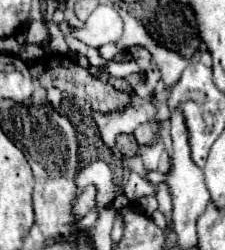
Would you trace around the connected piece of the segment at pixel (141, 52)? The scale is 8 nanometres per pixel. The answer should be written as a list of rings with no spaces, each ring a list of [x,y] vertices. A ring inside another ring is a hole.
[[[136,45],[136,47],[130,47],[130,49],[126,49],[130,55],[132,55],[132,59],[138,63],[138,67],[140,67],[140,71],[144,71],[148,65],[150,65],[150,59],[152,59],[152,55],[150,55],[150,51],[146,49],[146,47],[140,47],[140,45]]]

